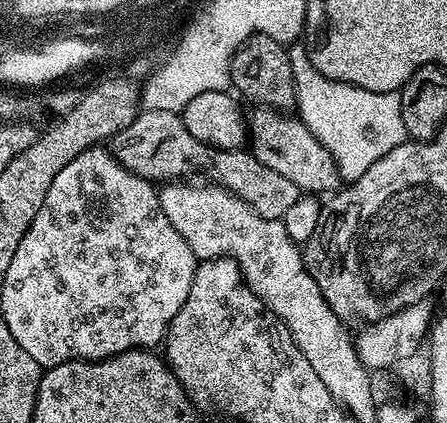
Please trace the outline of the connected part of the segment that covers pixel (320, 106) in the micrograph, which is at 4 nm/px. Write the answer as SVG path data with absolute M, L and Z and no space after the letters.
M291 45L289 51L296 88L296 117L312 136L316 136L316 140L320 140L320 144L324 144L324 148L328 148L332 160L336 160L339 179L355 182L372 168L372 164L376 164L376 160L380 160L380 156L407 141L399 91L368 92L347 82L337 82L318 71L305 45Z

